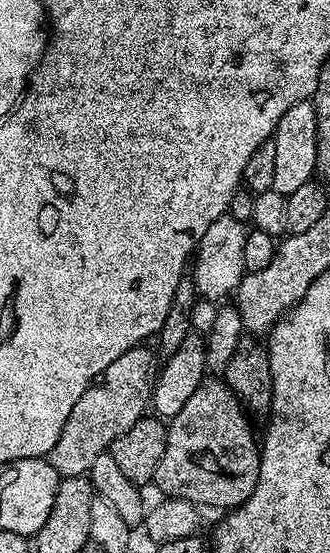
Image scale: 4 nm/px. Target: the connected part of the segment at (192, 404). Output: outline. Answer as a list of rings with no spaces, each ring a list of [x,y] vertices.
[[[206,379],[202,381],[200,387],[195,391],[195,395],[191,395],[191,399],[187,399],[187,404],[183,406],[183,411],[179,411],[179,415],[175,415],[167,425],[167,443],[163,451],[163,459],[159,459],[159,467],[155,467],[155,475],[152,484],[158,485],[162,489],[166,498],[178,497],[184,501],[191,502],[192,505],[204,507],[210,505],[213,509],[221,509],[220,511],[228,511],[237,508],[245,502],[251,495],[251,491],[255,491],[255,483],[259,479],[259,467],[261,466],[261,450],[259,448],[259,437],[253,434],[253,425],[250,414],[247,412],[244,404],[233,393],[232,389],[221,379]]]

